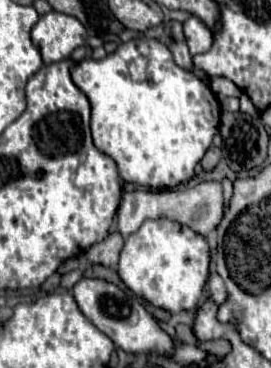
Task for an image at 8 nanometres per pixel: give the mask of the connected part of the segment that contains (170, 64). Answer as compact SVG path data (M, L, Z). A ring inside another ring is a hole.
M148 38L130 40L126 44L120 44L116 52L108 54L102 60L80 60L76 66L72 66L72 80L92 104L94 146L116 162L118 174L124 182L148 186L152 190L174 190L176 186L186 184L194 178L196 164L204 158L206 150L212 146L212 138L218 134L220 102L198 76L174 64L170 50L164 44ZM136 58L146 58L146 74L152 74L148 80L130 76L130 64Z

